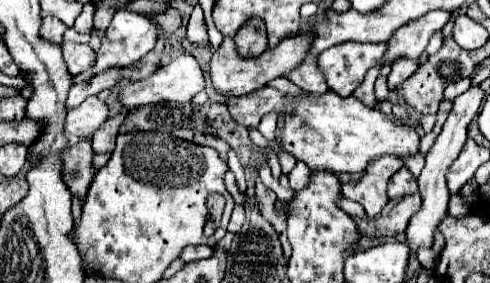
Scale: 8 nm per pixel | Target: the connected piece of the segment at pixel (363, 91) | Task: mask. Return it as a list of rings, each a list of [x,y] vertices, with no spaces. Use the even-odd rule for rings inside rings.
[[[377,64],[368,70],[364,82],[352,93],[352,96],[362,101],[366,106],[375,107],[377,102],[374,95],[374,83],[379,75],[380,64]]]

